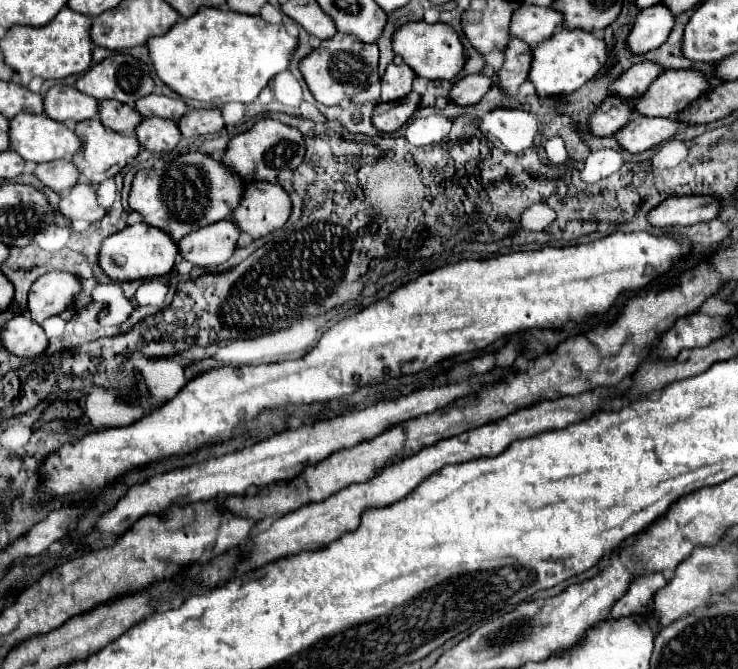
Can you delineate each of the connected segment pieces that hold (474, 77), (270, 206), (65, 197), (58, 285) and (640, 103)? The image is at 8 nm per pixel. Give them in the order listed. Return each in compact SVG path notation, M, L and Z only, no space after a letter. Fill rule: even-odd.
M471 74L453 84L453 88L449 92L449 100L457 106L473 106L485 96L485 92L491 86L493 86L491 78L487 78L483 74Z
M247 182L231 222L253 240L281 228L291 214L291 200L279 184Z
M77 182L69 192L61 194L59 212L71 222L73 220L97 222L105 214L105 210L97 204L97 196L89 182Z
M49 272L37 278L29 290L27 314L41 324L45 318L63 312L79 294L81 282L67 272Z
M665 70L647 92L637 98L633 112L641 116L675 116L689 102L709 90L709 84L701 72L695 70Z

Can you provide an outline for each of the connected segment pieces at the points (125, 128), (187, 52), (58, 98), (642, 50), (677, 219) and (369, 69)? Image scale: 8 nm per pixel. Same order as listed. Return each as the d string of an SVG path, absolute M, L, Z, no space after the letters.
M99 100L99 120L113 132L131 132L141 122L141 114L117 100Z
M201 8L191 18L181 18L167 34L149 38L145 46L147 46L149 60L153 64L155 74L175 94L179 94L181 98L223 106L227 102L241 102L241 104L253 102L275 74L279 74L281 70L287 70L289 66L287 56L295 50L297 38L289 36L283 24L265 24L257 16L239 14L233 10Z
M65 84L53 86L45 94L43 104L45 104L45 114L51 120L65 124L77 124L81 120L89 120L97 116L97 100Z
M663 4L641 10L627 36L629 50L633 54L647 54L649 50L659 48L667 40L673 24L675 16Z
M673 196L663 200L649 212L649 220L657 228L691 226L697 222L711 222L719 216L721 202L715 196Z
M335 34L333 38L323 40L321 46L315 48L309 56L305 56L299 62L299 70L317 102L321 102L323 106L339 106L343 100L349 100L353 94L379 82L377 60L377 44L365 46L349 34Z

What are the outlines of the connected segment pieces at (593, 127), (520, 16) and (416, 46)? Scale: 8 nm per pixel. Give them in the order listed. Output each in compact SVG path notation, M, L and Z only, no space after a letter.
M609 96L589 116L589 132L601 138L613 136L619 130L619 126L629 122L631 114L631 102L621 102L619 98Z
M521 4L513 16L509 34L511 38L519 38L527 42L529 46L541 44L545 38L553 34L561 26L561 14L557 14L553 8L541 8L541 6L529 6Z
M421 20L399 26L393 34L393 52L401 56L417 76L427 80L453 80L465 66L465 50L459 42L459 36L449 24L443 22L427 24Z

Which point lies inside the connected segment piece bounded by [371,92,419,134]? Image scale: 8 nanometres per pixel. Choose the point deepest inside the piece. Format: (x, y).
(389, 117)

